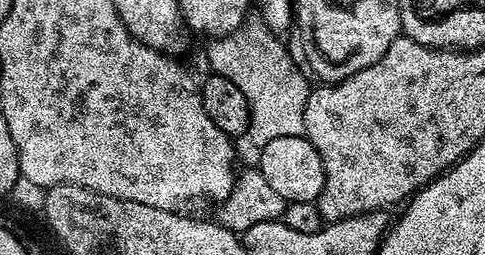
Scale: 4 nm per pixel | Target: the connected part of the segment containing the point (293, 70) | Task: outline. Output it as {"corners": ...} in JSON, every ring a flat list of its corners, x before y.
{"corners":[[260,19,250,20,244,26,240,34,241,41,237,39,213,39,209,44,209,69,214,73,223,75,223,79,231,79,239,91,247,98,251,119,249,120,248,140,253,140,257,147,271,143,273,139,284,139,289,135,296,137,305,136,305,123,303,113,307,111,307,99,311,92,311,84,305,78,306,70,293,62,293,57,277,42,278,34,270,29,264,21]]}

